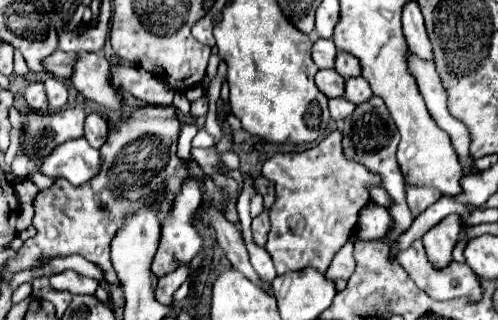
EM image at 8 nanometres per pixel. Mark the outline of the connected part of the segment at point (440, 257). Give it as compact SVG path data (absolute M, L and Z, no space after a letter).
M448 215L442 219L436 227L432 227L424 237L424 249L428 255L428 261L436 269L444 269L452 261L452 249L458 243L460 235L460 217L458 215Z

